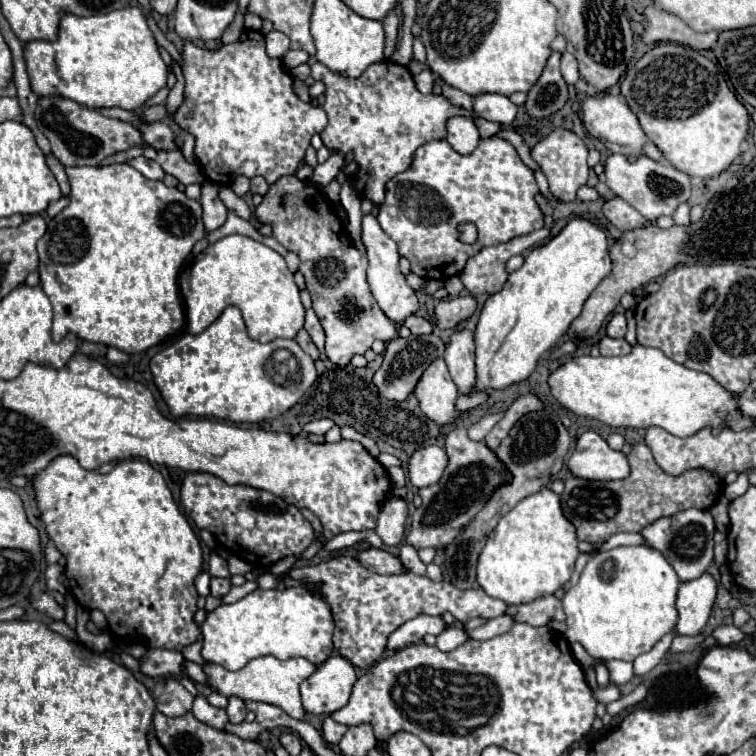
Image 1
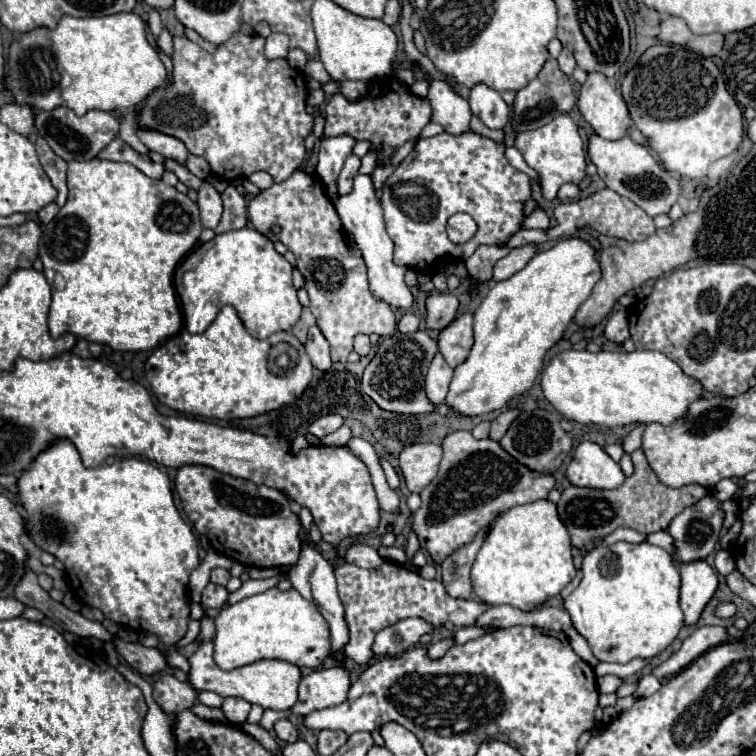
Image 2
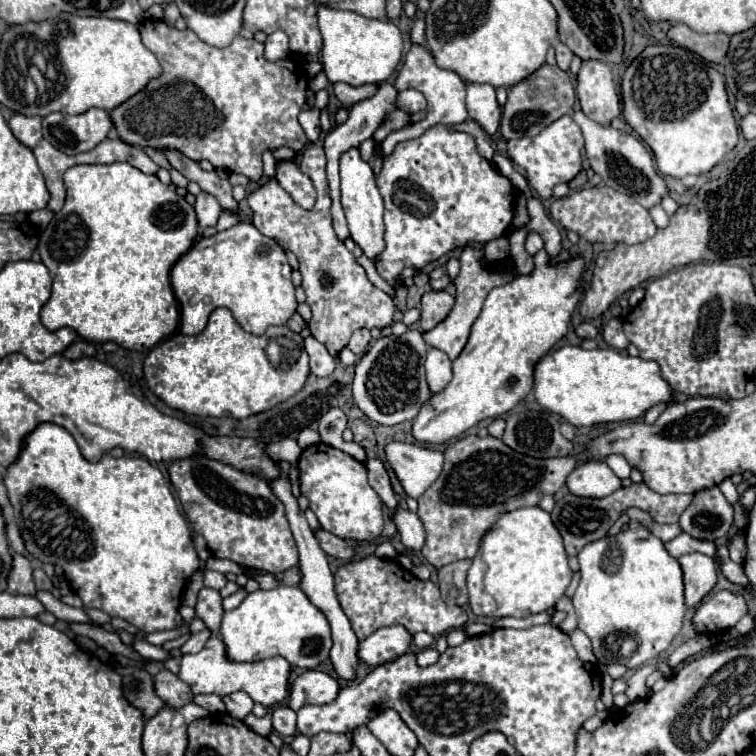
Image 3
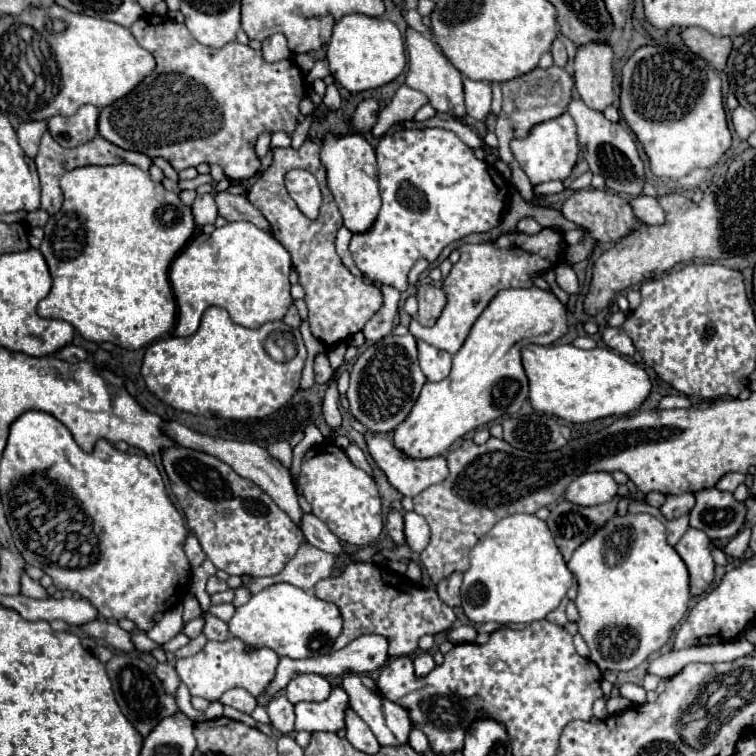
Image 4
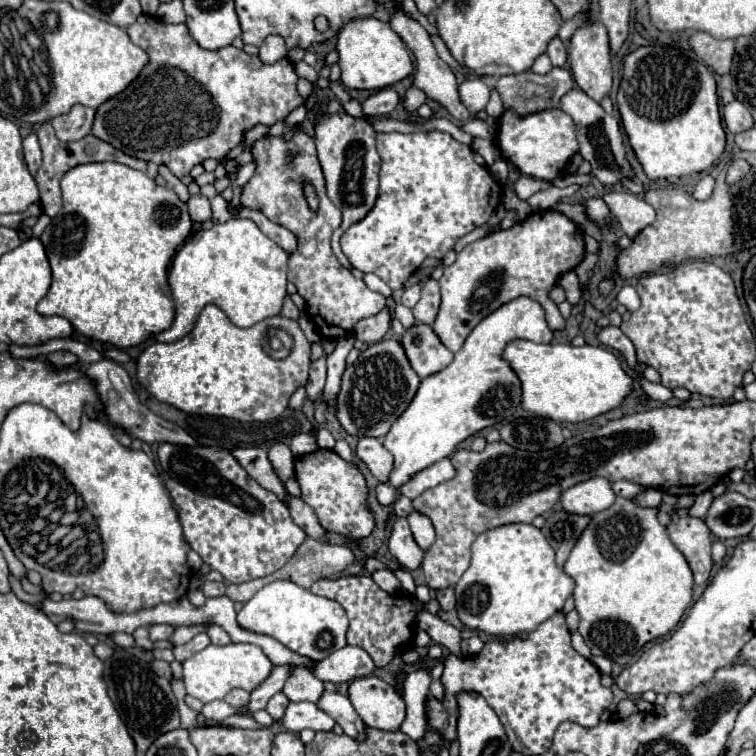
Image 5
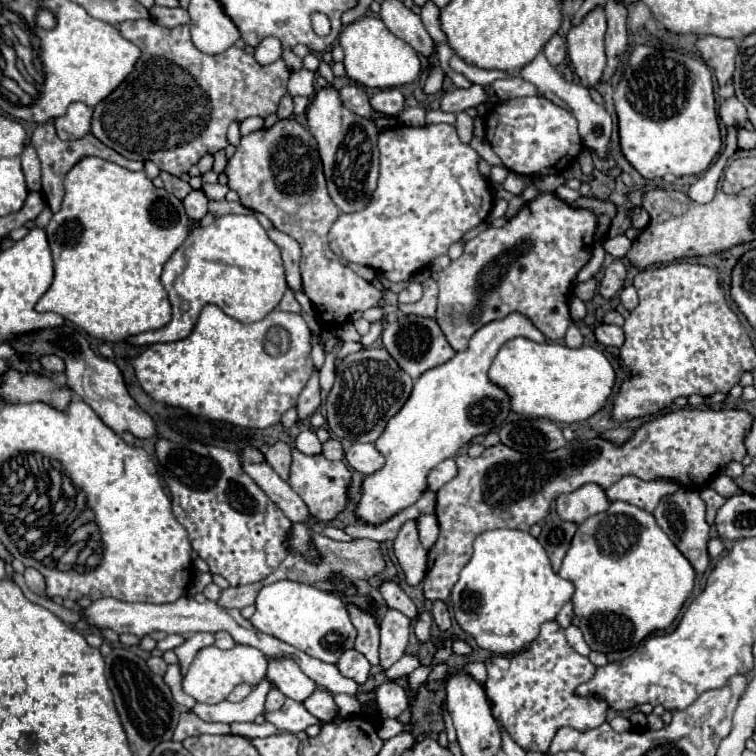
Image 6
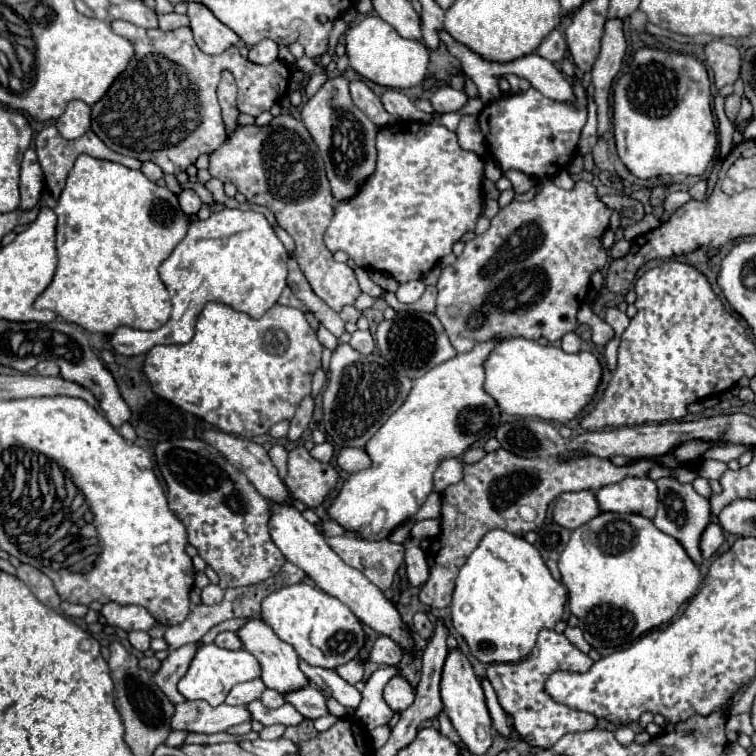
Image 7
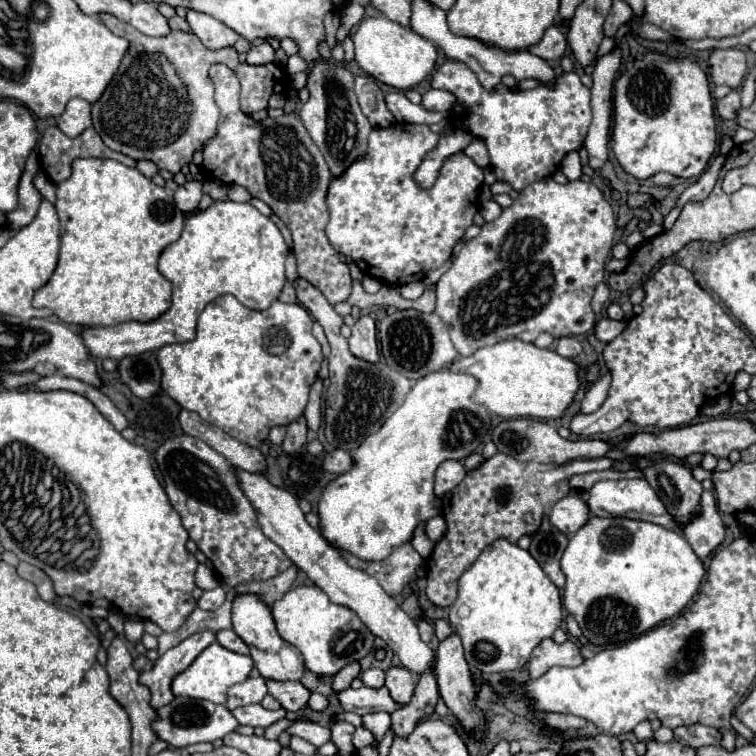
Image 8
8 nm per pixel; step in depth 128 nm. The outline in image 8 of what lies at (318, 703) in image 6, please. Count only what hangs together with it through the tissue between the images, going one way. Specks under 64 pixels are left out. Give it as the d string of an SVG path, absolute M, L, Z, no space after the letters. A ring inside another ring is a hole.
M266 680L268 694L274 696L284 710L300 710L308 706L310 690L306 690L300 682L280 682L280 680Z

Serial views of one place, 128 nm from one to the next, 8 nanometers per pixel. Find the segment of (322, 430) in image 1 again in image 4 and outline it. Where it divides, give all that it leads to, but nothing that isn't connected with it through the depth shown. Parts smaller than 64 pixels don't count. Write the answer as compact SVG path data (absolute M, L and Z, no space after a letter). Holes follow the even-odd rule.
M336 376L330 380L328 388L326 388L326 394L324 394L324 402L322 402L322 412L324 412L324 418L326 418L326 424L330 428L339 428L342 424L342 415L338 410L338 400L340 400L340 394L338 394L338 380Z

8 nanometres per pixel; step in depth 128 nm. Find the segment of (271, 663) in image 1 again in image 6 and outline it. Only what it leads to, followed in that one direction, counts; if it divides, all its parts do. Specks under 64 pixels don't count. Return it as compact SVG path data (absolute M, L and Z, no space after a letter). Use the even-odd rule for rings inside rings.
M208 646L208 648L202 648L196 654L196 658L192 660L192 664L182 680L182 688L196 702L218 704L234 690L234 686L238 686L242 682L256 686L266 674L266 664L268 664L266 656L252 646L234 646L230 650L220 650L216 646Z

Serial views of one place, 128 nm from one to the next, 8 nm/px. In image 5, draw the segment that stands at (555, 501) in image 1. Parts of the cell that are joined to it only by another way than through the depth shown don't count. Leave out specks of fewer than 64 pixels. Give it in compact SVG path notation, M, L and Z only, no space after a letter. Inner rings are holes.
M506 524L506 526L500 526L500 528L492 528L492 530L486 530L482 532L474 544L472 544L472 562L468 566L468 570L462 574L462 578L458 580L458 584L454 586L454 594L456 594L456 610L458 610L458 618L462 620L462 624L466 628L472 628L472 630L482 630L486 634L490 634L492 638L512 638L516 634L522 634L522 632L534 632L544 620L548 620L550 616L554 616L556 612L562 610L564 602L572 596L572 590L574 590L574 580L556 566L554 562L554 550L552 546L548 544L548 540L544 538L544 534L532 526L532 524Z

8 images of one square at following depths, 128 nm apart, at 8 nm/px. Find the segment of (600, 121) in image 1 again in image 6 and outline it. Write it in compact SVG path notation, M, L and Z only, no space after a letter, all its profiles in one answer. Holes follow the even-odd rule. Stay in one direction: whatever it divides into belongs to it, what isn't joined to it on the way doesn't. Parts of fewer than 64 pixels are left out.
M598 6L592 12L588 12L578 26L572 26L566 36L570 62L584 86L596 86L602 78L606 66L604 32L604 6Z

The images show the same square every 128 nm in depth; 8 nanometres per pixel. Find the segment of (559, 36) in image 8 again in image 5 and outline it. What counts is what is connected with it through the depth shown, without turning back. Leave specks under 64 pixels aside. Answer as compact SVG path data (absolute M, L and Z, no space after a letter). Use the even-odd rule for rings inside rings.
M554 38L554 40L548 44L546 54L550 56L552 66L564 66L564 64L566 64L566 46L562 44L560 38Z

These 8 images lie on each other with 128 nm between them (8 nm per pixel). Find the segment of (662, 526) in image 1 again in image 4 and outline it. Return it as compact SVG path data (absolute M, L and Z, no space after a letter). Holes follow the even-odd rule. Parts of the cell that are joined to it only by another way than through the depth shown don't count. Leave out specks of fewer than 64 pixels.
M706 488L696 492L696 506L690 512L690 526L704 530L710 540L728 540L740 532L746 520L746 504L738 502L732 492L720 492L716 488Z

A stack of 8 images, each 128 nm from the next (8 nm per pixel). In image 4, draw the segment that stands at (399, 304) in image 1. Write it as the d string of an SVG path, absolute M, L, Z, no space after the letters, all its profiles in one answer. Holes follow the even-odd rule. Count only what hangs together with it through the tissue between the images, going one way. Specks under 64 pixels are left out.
M328 132L322 142L320 158L326 168L328 188L342 212L344 226L354 234L366 232L374 224L374 220L380 212L378 168L376 168L376 154L374 154L372 144L356 132L350 132L344 136L334 136Z

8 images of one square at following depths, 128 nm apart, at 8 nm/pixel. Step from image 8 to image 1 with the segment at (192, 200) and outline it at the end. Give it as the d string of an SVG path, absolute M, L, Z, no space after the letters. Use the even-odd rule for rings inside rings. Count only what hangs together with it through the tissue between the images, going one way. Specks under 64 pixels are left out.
M212 182L202 184L200 204L204 210L202 218L204 218L206 232L212 232L226 222L226 206L222 204L222 200L218 196L218 184L212 184Z

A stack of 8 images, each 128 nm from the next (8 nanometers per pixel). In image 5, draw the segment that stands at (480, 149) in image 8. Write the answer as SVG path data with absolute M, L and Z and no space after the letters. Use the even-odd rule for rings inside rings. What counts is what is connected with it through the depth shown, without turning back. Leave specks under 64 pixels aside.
M402 10L392 12L392 16L390 16L390 26L392 26L392 30L394 30L394 32L406 42L406 46L410 48L410 52L414 52L414 58L416 58L414 86L418 86L420 90L424 90L424 92L428 94L428 98L432 98L432 100L440 102L442 106L446 106L446 108L450 110L450 114L452 114L456 120L460 120L460 122L468 120L472 114L464 108L464 104L462 104L460 98L458 98L458 84L456 84L454 70L452 70L444 60L438 58L430 34L428 34L428 32L426 32L426 30L414 20L414 18L402 14Z

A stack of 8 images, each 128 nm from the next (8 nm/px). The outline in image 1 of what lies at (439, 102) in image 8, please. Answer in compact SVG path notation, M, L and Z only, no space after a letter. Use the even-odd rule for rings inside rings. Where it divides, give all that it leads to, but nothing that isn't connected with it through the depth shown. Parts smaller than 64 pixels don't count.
M478 94L474 98L474 112L484 118L484 120L492 120L498 124L512 124L512 120L516 118L516 106L502 94Z

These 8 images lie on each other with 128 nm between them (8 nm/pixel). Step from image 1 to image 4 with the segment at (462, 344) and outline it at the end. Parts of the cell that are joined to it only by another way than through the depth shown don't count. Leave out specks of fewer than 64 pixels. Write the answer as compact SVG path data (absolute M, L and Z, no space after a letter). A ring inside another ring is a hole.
M542 228L538 234L528 236L522 232L504 234L494 242L482 244L464 244L460 246L460 260L452 266L450 274L442 280L444 294L448 298L438 322L432 328L425 328L415 318L409 325L409 332L414 338L422 338L428 344L456 354L464 344L472 324L486 310L492 298L506 288L530 288L532 276L542 274L556 266L562 256L564 234L556 228Z

